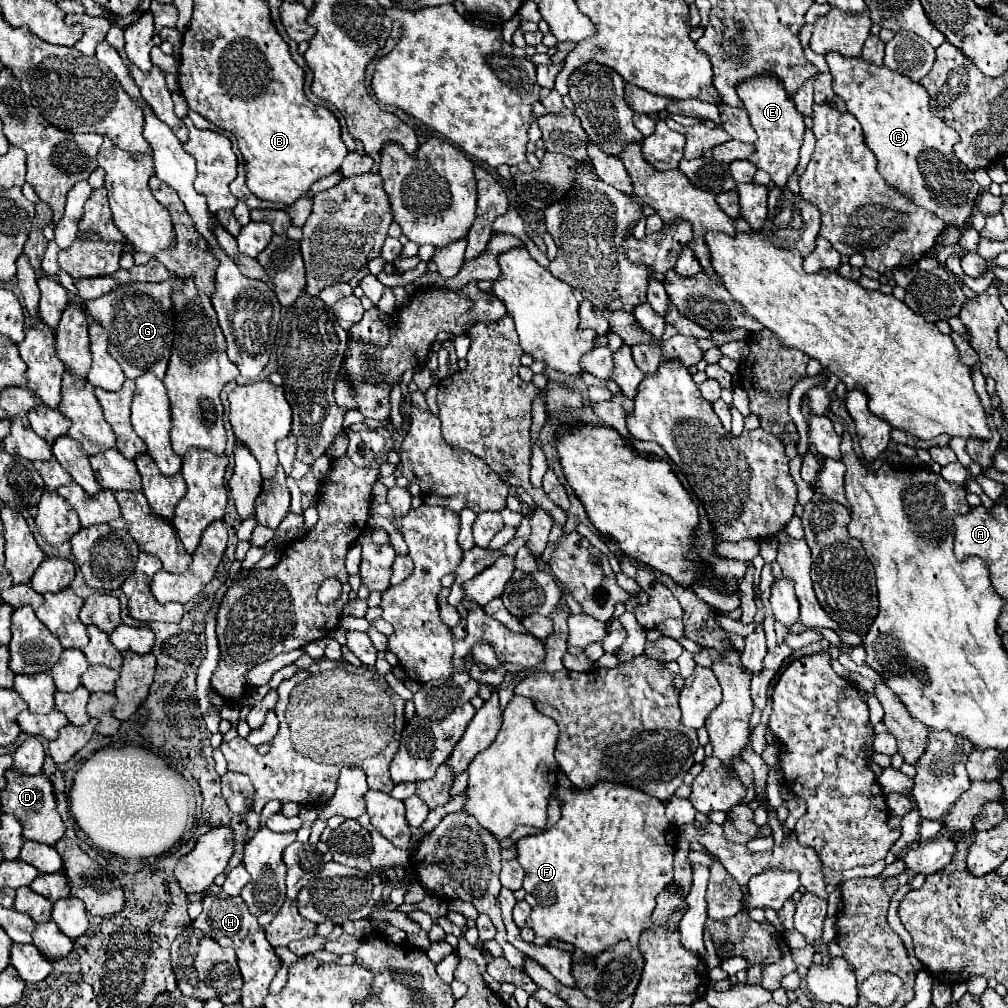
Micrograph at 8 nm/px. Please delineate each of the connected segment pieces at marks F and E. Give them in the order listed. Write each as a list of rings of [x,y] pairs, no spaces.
[[[599,781],[587,789],[557,787],[555,797],[561,801],[561,819],[545,833],[525,835],[517,841],[517,861],[525,869],[525,901],[533,909],[527,925],[535,935],[567,941],[589,957],[623,939],[637,945],[647,921],[651,921],[655,897],[673,881],[677,831],[665,817],[665,803],[645,791],[611,781]]]
[[[759,73],[755,77],[741,81],[737,85],[737,95],[741,97],[741,101],[749,113],[751,125],[757,133],[757,141],[753,145],[755,151],[749,157],[749,161],[755,167],[767,171],[775,185],[785,187],[789,175],[795,171],[795,167],[799,163],[799,147],[803,141],[803,131],[805,131],[803,117],[799,117],[799,111],[795,109],[795,103],[783,89],[779,77],[775,77],[771,73]]]

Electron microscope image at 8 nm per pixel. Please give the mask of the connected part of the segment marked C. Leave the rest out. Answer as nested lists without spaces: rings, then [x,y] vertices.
[[[827,53],[827,65],[833,75],[833,91],[861,123],[865,141],[877,157],[877,169],[887,183],[911,195],[917,205],[939,213],[947,225],[965,225],[981,187],[973,173],[959,159],[953,159],[953,145],[959,141],[959,135],[929,111],[927,89],[863,57]]]

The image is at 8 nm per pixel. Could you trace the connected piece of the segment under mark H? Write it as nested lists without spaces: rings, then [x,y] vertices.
[[[209,893],[203,899],[203,913],[193,921],[193,927],[199,929],[203,935],[215,939],[223,947],[231,947],[237,953],[237,963],[243,975],[243,989],[241,989],[241,1003],[245,1007],[263,1007],[263,999],[269,991],[269,983],[273,975],[279,971],[281,961],[275,955],[273,947],[265,939],[265,931],[259,925],[257,917],[249,911],[241,897],[227,897],[227,893]]]

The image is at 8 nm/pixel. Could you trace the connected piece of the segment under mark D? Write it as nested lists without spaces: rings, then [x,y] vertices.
[[[9,769],[5,773],[5,777],[7,777],[7,787],[1,791],[3,813],[9,813],[9,815],[19,819],[19,823],[23,825],[23,837],[25,839],[39,841],[39,843],[53,847],[65,835],[65,825],[57,813],[55,793],[53,793],[53,785],[51,785],[49,777],[43,773],[21,775],[21,773],[15,773],[13,769]]]

